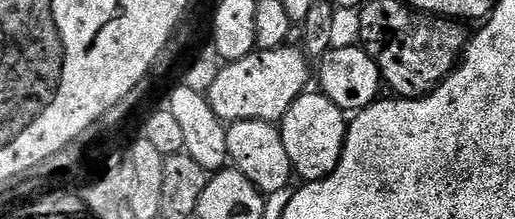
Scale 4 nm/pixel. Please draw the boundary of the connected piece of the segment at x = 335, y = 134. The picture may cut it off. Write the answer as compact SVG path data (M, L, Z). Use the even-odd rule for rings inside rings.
M306 90L287 110L279 122L283 146L287 148L287 158L291 158L294 173L302 181L322 180L337 168L345 145L346 113L335 102L317 90Z

